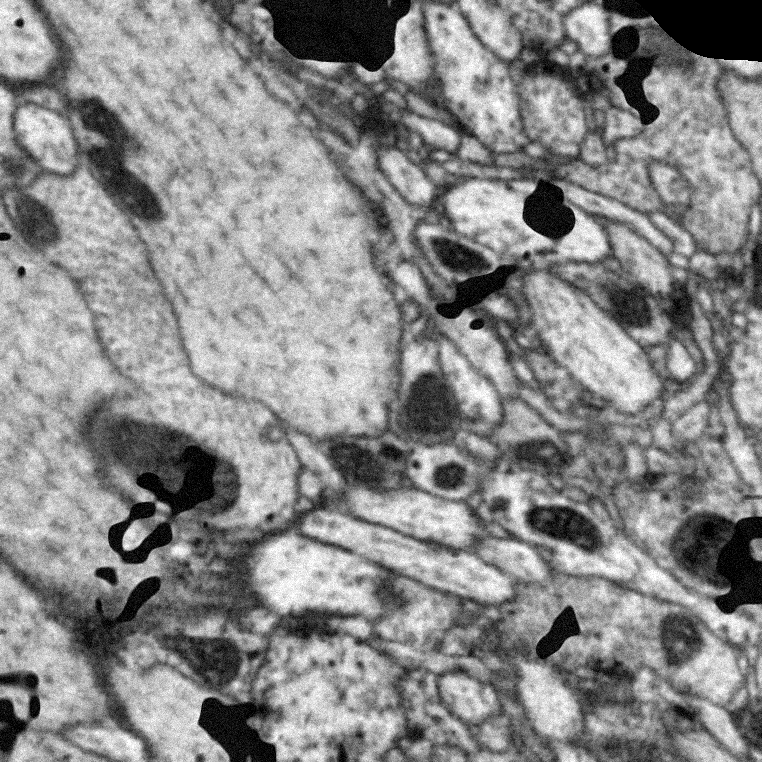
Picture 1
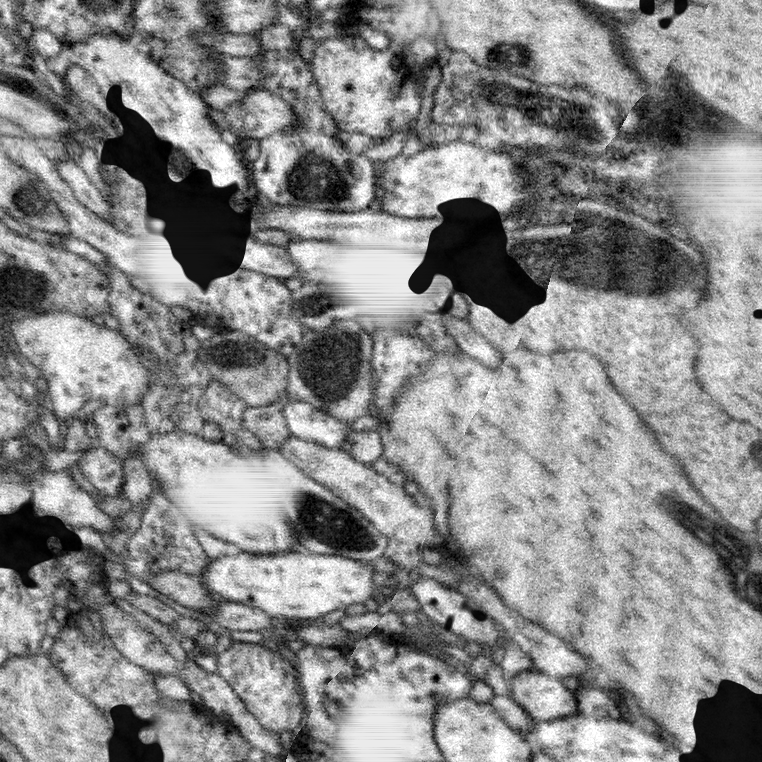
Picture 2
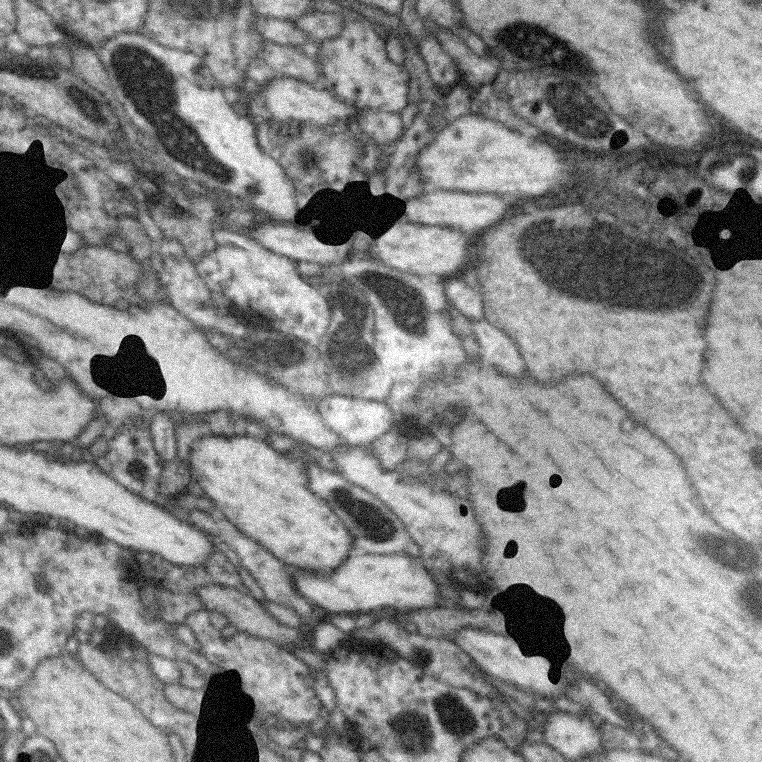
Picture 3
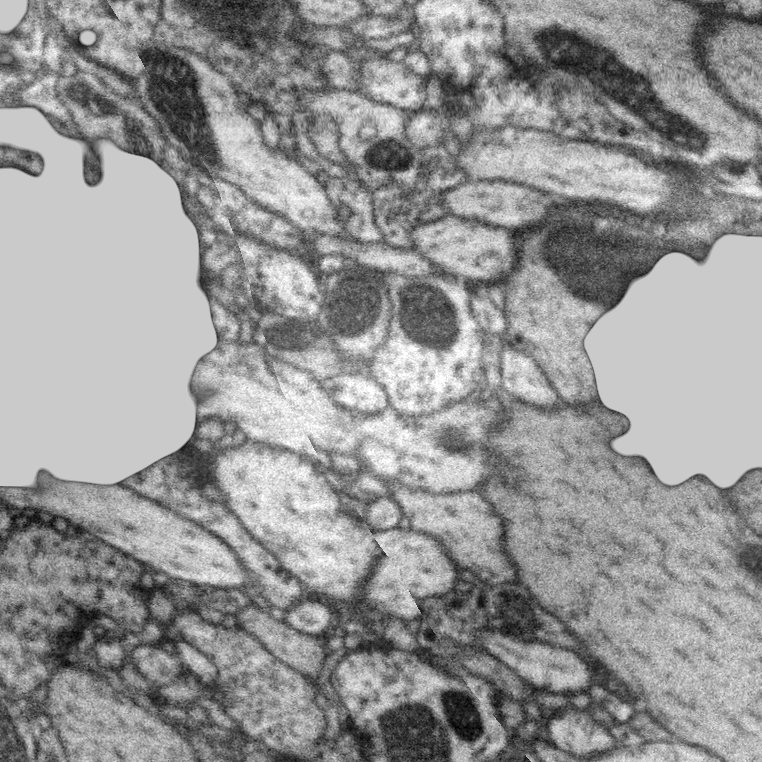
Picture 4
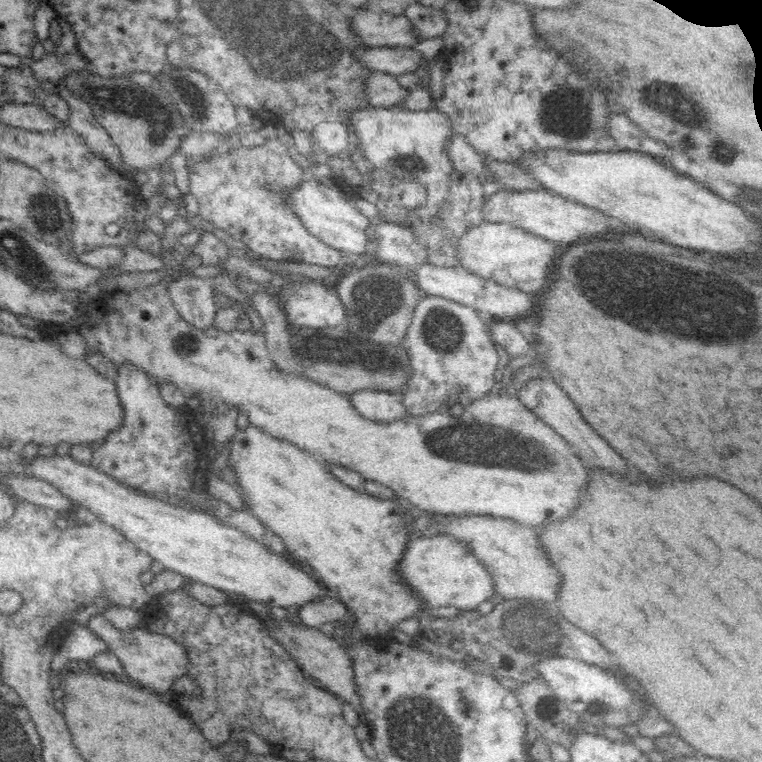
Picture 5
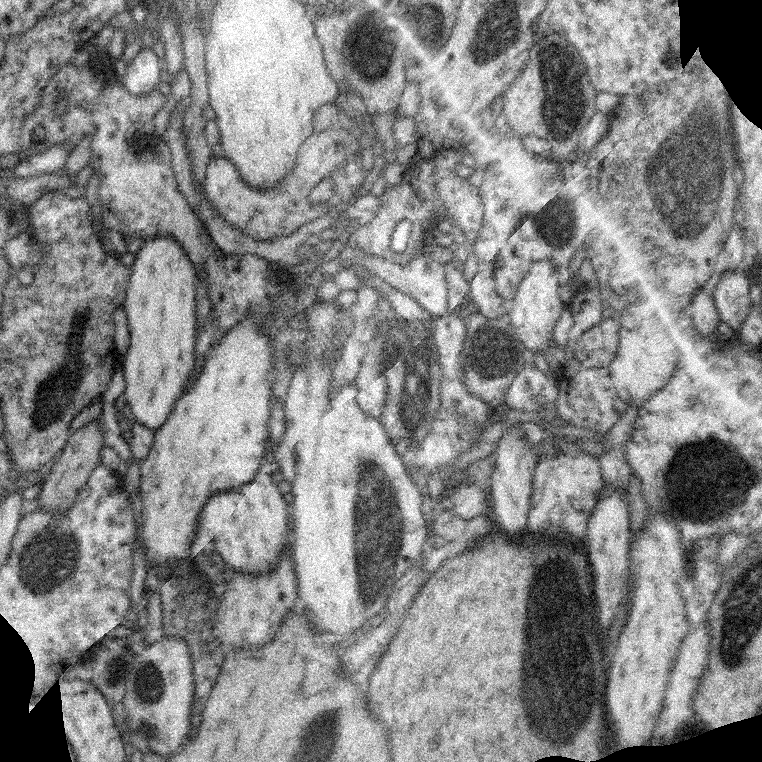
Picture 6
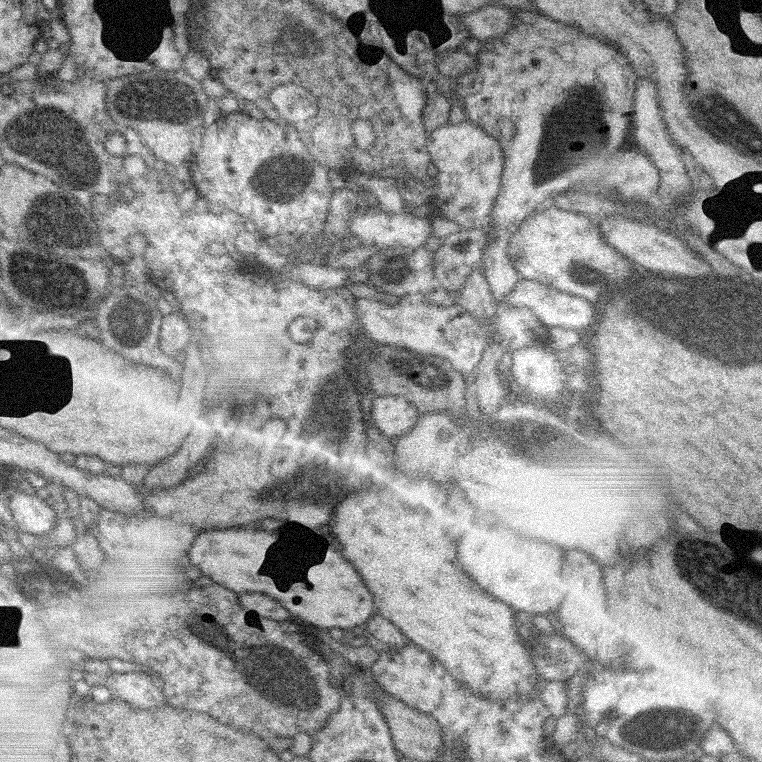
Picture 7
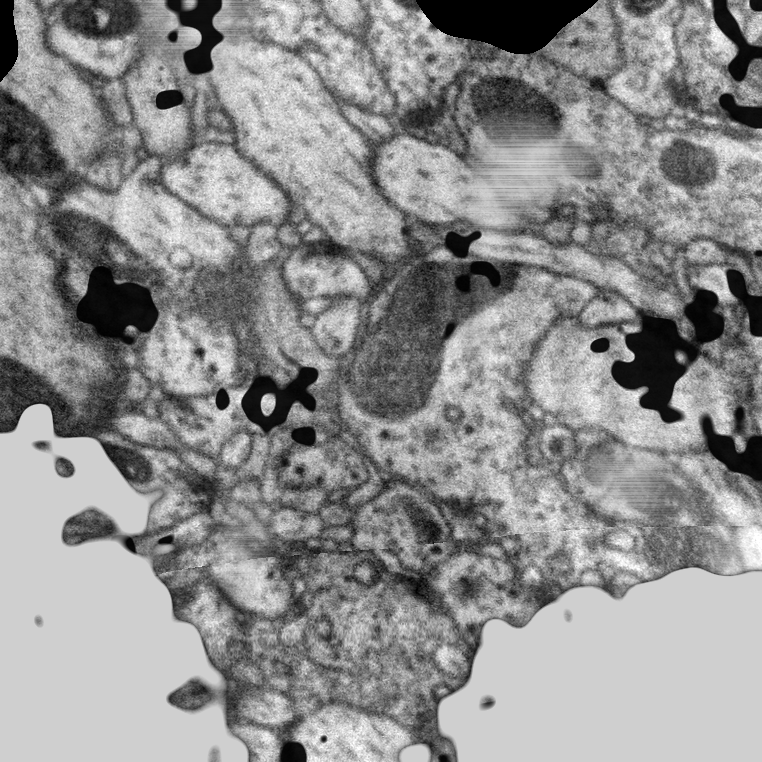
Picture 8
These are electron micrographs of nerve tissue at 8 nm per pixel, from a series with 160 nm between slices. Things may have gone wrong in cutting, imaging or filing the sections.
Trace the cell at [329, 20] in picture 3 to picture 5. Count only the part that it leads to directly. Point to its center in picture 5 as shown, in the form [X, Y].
[428, 24]

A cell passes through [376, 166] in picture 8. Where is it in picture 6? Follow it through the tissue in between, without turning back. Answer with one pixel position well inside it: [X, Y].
[159, 305]

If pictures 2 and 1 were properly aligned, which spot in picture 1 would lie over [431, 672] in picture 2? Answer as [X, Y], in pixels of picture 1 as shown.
[396, 74]

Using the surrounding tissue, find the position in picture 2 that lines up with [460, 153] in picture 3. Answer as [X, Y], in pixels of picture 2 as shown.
[464, 175]

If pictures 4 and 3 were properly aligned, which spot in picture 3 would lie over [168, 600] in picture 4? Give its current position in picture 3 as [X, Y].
[173, 598]

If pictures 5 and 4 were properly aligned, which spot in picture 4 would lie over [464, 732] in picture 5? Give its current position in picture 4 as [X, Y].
[470, 743]

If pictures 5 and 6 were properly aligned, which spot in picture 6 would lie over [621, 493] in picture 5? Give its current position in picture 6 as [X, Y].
[361, 637]

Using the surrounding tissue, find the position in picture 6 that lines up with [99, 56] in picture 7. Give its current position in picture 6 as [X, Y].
[590, 30]

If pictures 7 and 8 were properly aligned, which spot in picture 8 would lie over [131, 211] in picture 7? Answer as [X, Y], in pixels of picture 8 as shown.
[622, 565]

